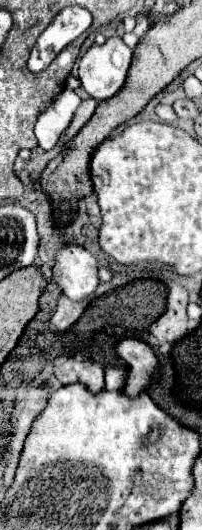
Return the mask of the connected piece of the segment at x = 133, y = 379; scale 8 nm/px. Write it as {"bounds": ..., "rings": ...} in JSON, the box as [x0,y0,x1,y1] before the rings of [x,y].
{"bounds":[117,338,159,396],"rings":[[[125,338],[117,344],[117,354],[129,364],[129,374],[125,388],[129,396],[137,396],[141,390],[147,390],[149,384],[159,378],[157,370],[157,356],[153,354],[151,346],[133,338]]]}

